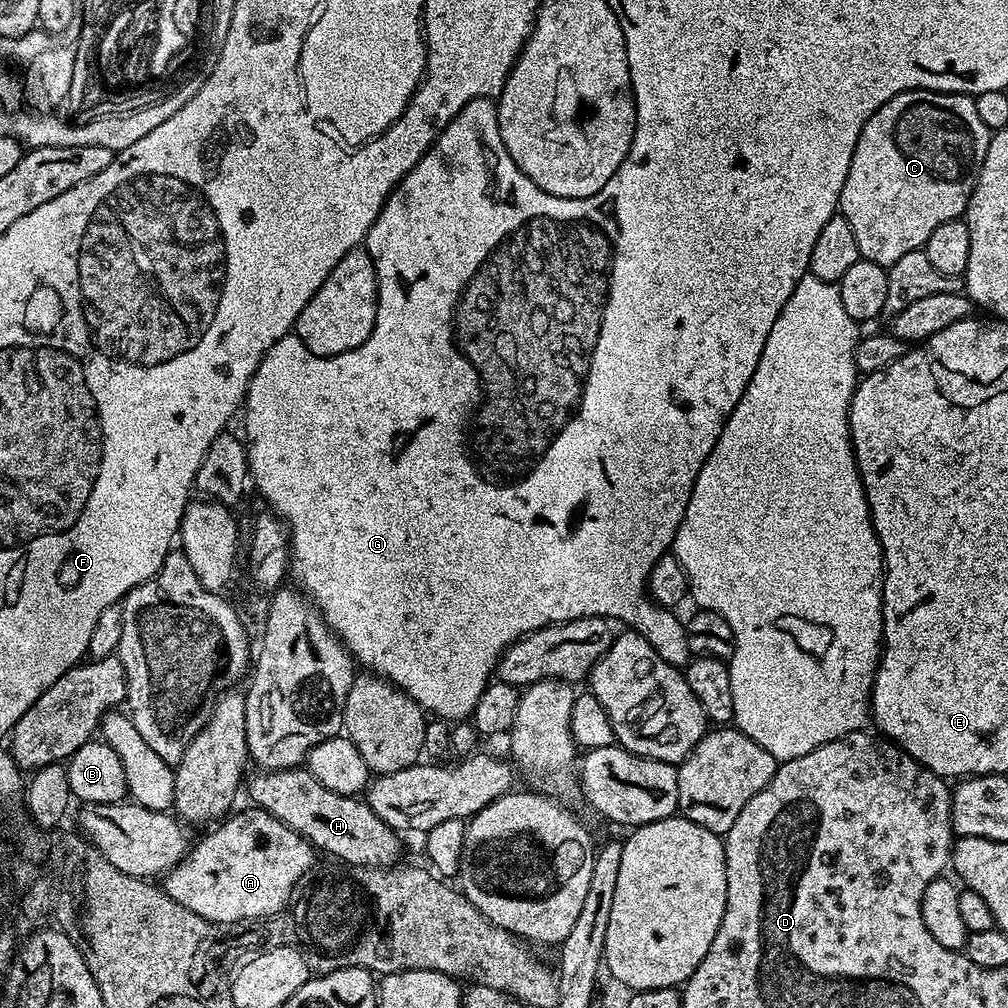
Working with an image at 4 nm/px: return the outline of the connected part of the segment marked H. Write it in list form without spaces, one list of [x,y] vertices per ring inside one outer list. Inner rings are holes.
[[[304,766],[281,772],[260,770],[255,774],[246,784],[246,792],[252,795],[251,803],[290,826],[290,830],[309,840],[321,853],[329,852],[348,866],[391,868],[401,863],[397,829],[382,822],[363,799],[326,790]]]

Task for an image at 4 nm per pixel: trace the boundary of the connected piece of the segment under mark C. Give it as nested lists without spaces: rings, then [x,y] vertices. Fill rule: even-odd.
[[[915,88],[881,106],[862,126],[838,209],[839,215],[850,222],[850,230],[854,230],[861,257],[875,264],[893,264],[902,254],[921,251],[942,222],[961,219],[968,211],[968,199],[980,177],[991,141],[992,132],[978,118],[975,99],[967,94]]]

